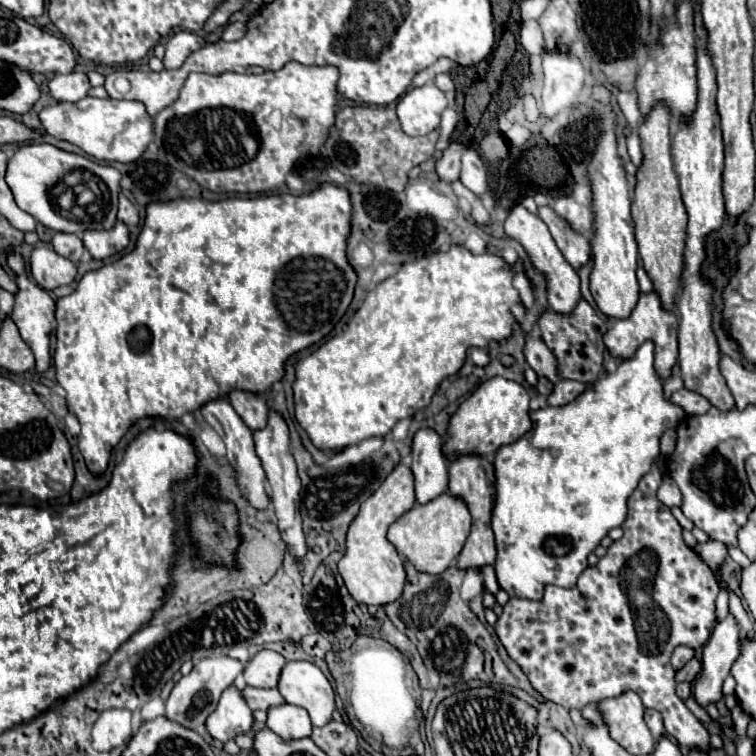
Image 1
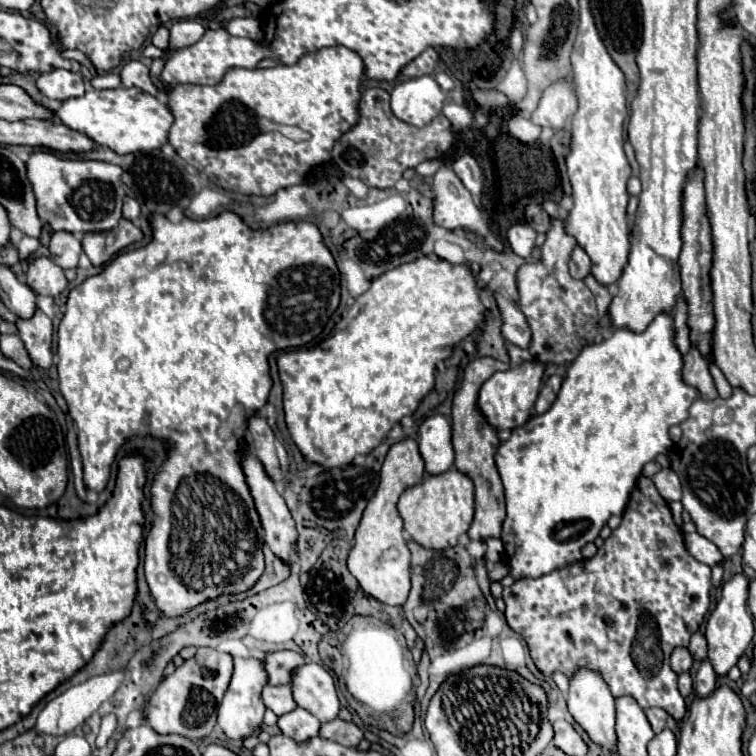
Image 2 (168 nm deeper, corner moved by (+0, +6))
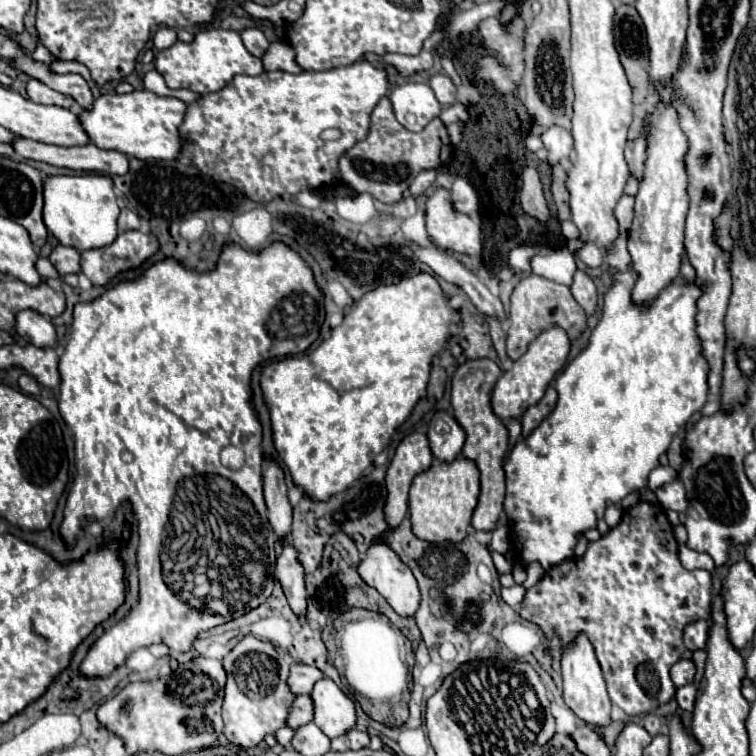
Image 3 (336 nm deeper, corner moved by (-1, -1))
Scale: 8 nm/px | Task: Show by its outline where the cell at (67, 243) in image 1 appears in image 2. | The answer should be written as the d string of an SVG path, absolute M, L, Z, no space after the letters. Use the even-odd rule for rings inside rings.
M55 231L49 243L49 251L57 265L61 265L63 269L73 269L79 263L79 255L83 253L83 247L77 235L67 231Z

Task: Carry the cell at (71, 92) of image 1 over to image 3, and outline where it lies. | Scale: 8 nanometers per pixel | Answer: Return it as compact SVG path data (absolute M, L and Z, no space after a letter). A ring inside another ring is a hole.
M30 78L28 84L26 84L26 92L28 92L28 98L32 102L38 102L38 104L52 104L52 106L62 106L62 108L72 108L74 106L74 100L44 86L40 80L36 78Z

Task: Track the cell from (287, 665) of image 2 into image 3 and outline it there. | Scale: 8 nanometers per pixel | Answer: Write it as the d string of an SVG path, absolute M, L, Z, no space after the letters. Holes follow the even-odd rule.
M294 664L290 668L290 678L288 684L292 688L294 694L310 694L312 686L324 678L324 674L316 668L316 666L308 666L308 664Z

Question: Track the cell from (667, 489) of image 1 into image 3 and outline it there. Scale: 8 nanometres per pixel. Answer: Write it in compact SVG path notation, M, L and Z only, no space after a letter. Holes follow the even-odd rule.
M678 476L676 480L660 486L656 490L658 502L662 504L662 508L666 510L674 510L674 512L686 512L688 508L688 500L686 500L686 490L682 484L682 478Z

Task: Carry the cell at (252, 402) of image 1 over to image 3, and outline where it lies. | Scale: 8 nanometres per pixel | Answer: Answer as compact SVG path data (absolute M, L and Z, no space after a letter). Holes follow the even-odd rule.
M272 460L266 462L266 470L264 470L264 498L268 506L270 524L278 534L278 540L286 542L292 532L292 506L286 496L284 472Z

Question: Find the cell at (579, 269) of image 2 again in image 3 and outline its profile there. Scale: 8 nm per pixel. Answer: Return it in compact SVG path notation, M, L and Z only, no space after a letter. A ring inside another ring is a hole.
M576 270L574 282L570 286L570 292L572 292L574 300L582 306L582 310L586 312L586 316L592 316L596 312L598 292L596 292L596 286L594 286L592 278L584 270Z

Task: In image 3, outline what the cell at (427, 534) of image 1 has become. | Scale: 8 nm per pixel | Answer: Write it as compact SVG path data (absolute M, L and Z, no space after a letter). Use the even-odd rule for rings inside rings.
M464 456L452 462L434 462L424 474L418 474L410 488L410 522L412 532L428 542L460 542L468 534L472 512L478 504L480 472L474 460Z

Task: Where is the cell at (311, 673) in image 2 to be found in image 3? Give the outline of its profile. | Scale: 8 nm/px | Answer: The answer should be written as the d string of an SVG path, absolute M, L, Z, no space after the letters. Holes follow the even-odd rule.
M330 678L316 682L312 690L314 722L328 738L338 738L356 726L356 704Z

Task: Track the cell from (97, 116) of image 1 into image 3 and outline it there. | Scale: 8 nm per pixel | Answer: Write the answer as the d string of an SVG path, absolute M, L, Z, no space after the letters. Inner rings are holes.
M134 90L130 94L102 94L94 100L92 110L80 114L80 122L98 148L118 150L140 160L174 160L184 148L180 124L184 120L186 104L172 96L156 96L150 90Z

